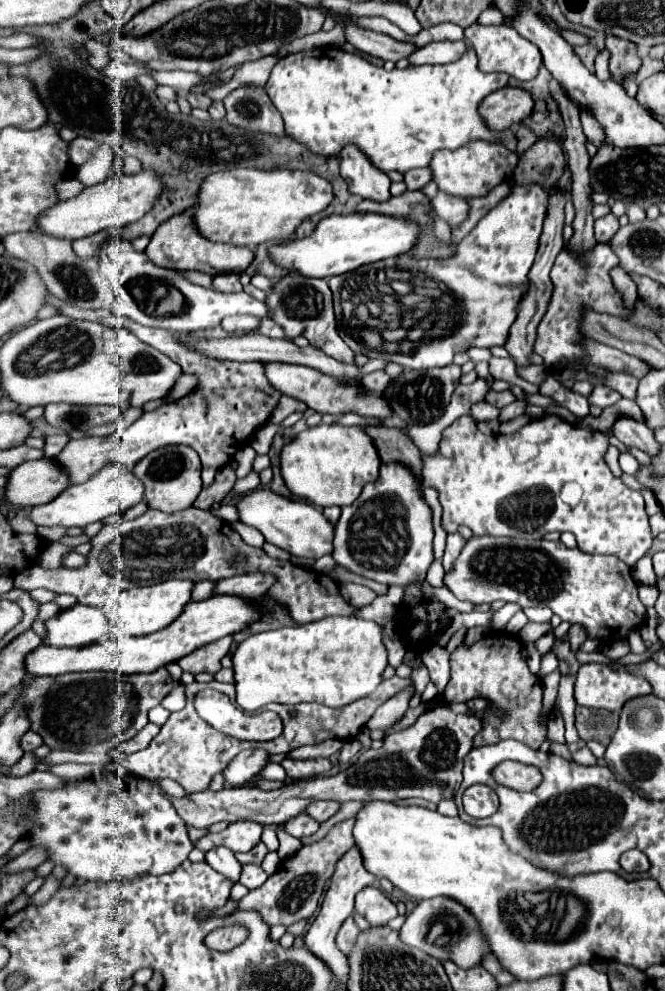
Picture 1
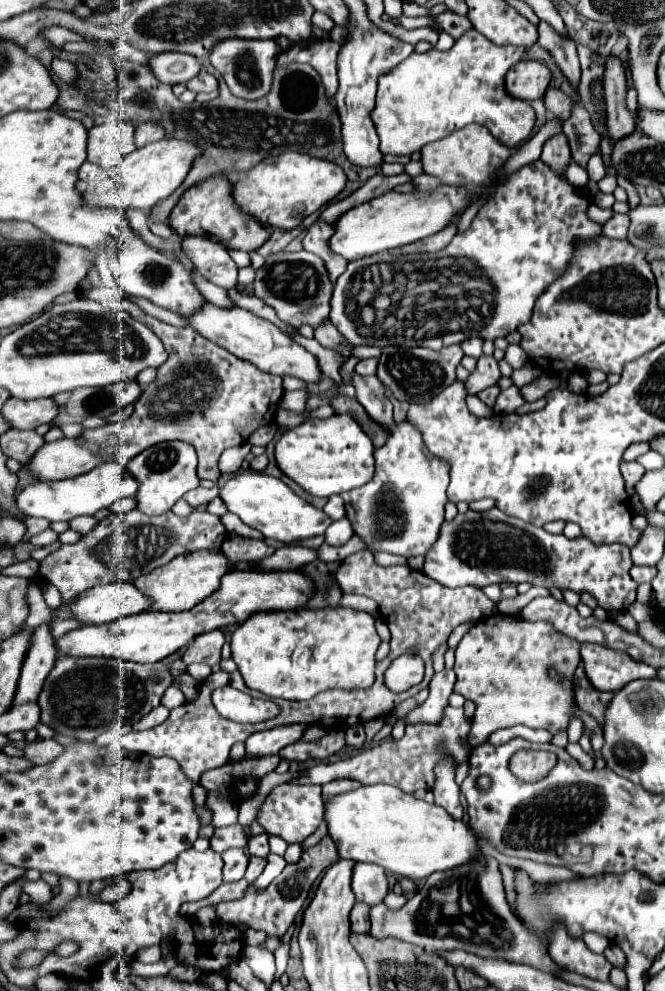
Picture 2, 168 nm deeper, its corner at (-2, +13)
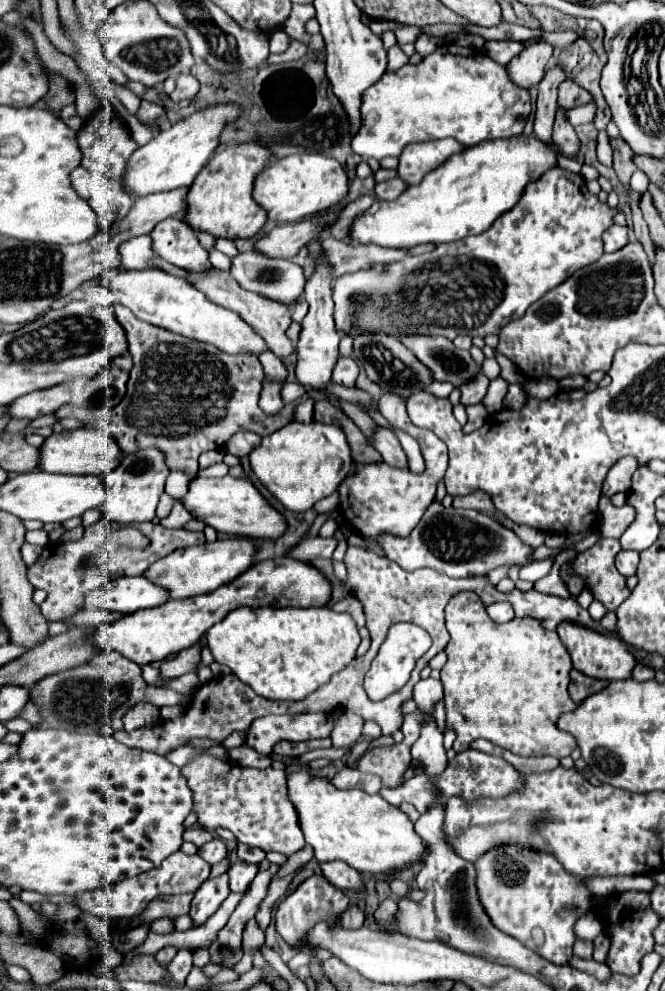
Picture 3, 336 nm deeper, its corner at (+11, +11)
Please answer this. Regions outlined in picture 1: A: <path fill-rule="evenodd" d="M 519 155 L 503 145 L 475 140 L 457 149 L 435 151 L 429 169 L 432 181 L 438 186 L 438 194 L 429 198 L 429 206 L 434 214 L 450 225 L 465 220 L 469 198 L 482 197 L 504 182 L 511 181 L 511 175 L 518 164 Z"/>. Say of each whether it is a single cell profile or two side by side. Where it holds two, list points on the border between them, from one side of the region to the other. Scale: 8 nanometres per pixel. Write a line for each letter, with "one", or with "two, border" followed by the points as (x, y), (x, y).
A: two, border (439, 190), (453, 194), (467, 199)

